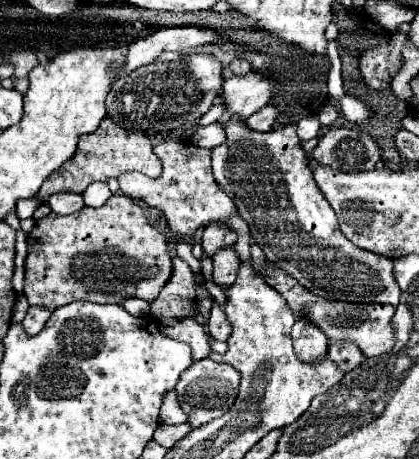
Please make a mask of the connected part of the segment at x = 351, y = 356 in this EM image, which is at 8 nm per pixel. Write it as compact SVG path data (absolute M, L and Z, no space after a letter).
M330 342L328 348L328 358L338 366L340 372L350 372L358 368L364 360L362 352L352 344L352 342Z

